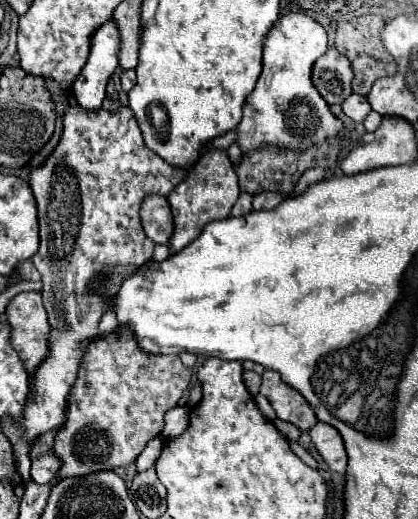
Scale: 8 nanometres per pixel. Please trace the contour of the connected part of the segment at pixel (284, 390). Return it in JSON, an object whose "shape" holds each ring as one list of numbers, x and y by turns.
{"shape":[[269,369,263,373,261,395,269,399,279,419,297,425,301,431,309,431,317,423,317,417,311,405,307,403,307,399,303,399,301,393,297,393,287,383,283,383,277,371]]}

